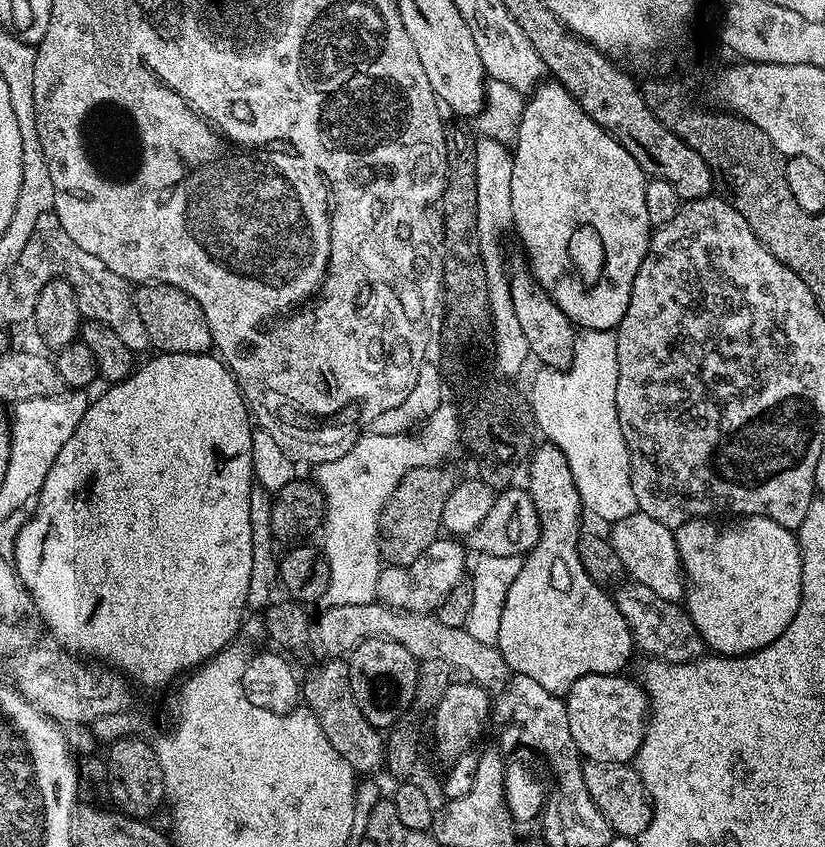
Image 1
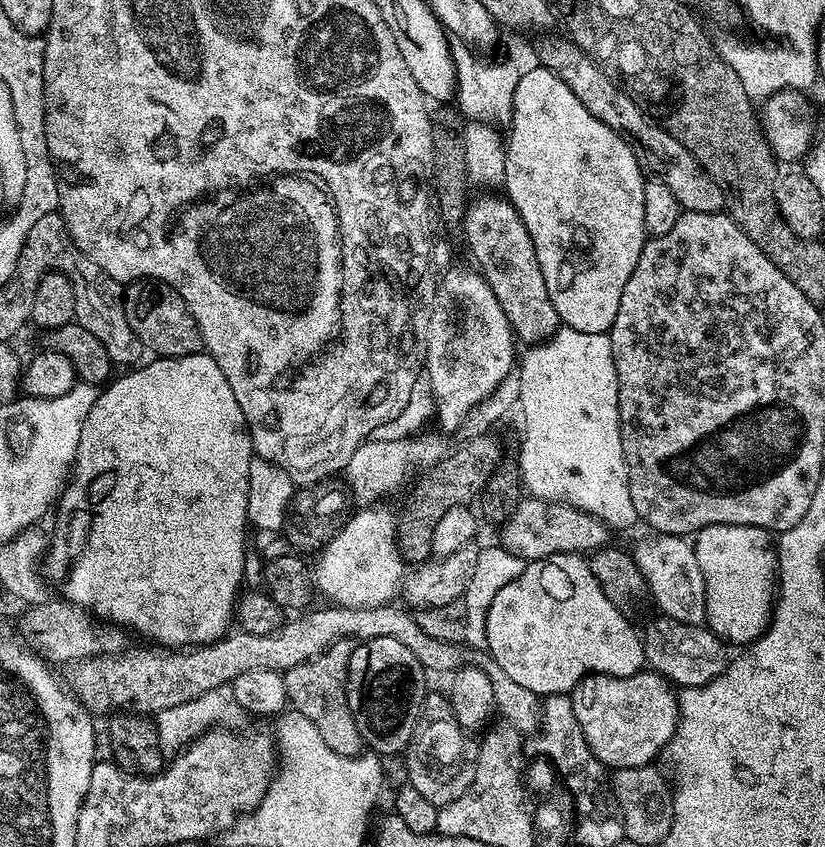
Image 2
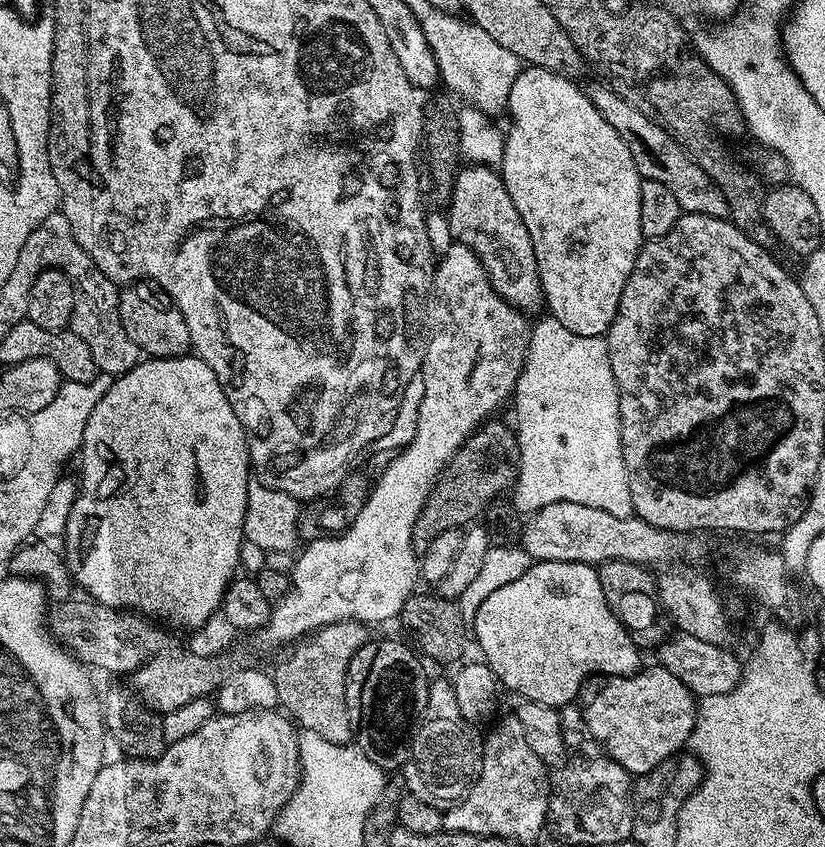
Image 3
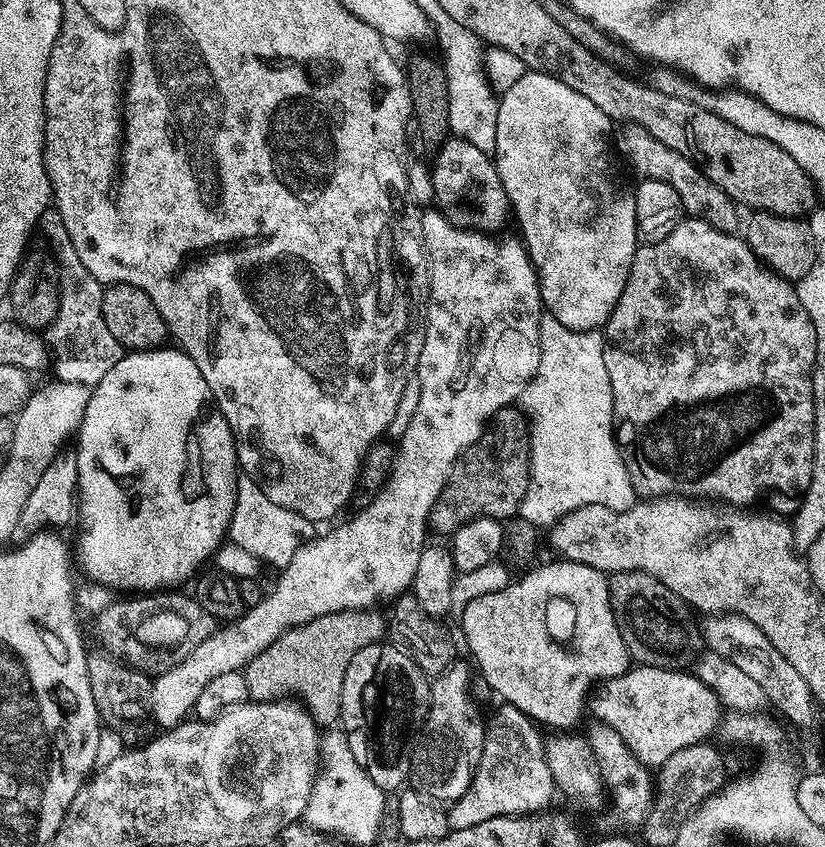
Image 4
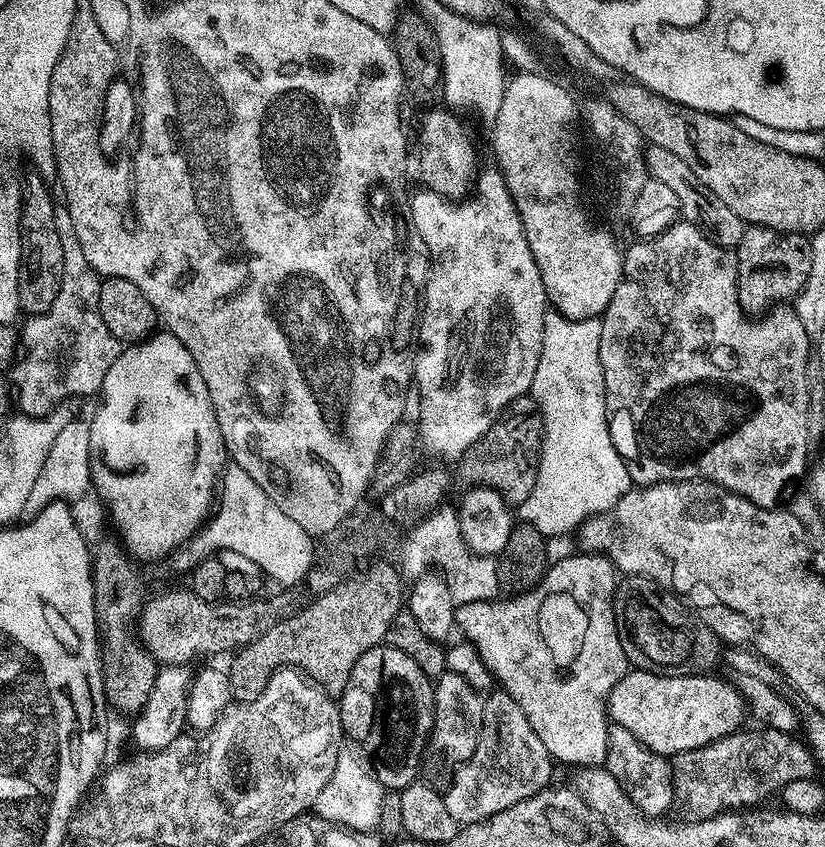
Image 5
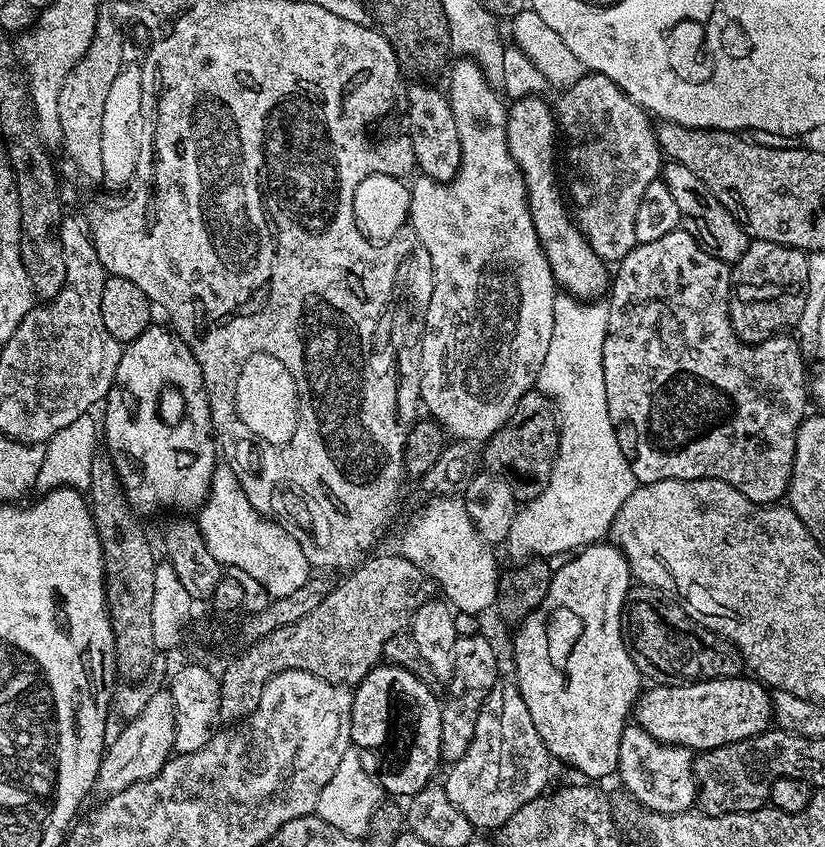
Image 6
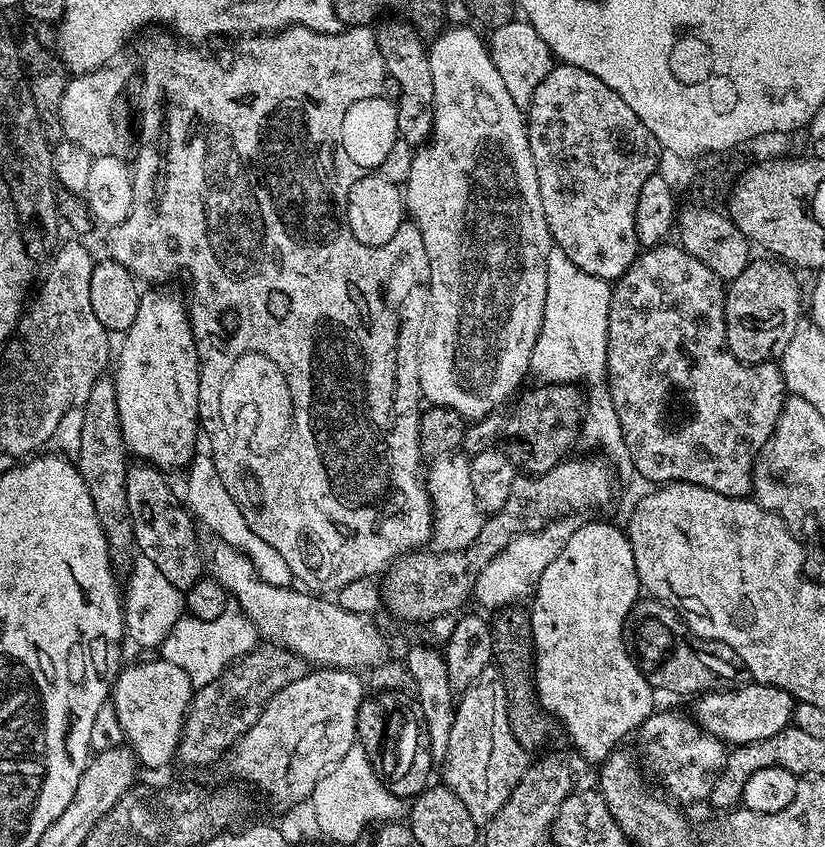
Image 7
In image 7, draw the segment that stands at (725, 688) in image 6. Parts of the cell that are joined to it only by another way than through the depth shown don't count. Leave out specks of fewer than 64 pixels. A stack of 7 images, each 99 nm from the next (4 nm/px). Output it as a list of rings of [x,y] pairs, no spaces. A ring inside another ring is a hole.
[[[749,682],[728,692],[706,692],[696,702],[696,712],[694,711],[696,723],[705,728],[711,736],[723,740],[728,746],[749,744],[758,742],[762,738],[770,738],[770,734],[778,734],[792,724],[794,707],[792,695],[769,684]]]

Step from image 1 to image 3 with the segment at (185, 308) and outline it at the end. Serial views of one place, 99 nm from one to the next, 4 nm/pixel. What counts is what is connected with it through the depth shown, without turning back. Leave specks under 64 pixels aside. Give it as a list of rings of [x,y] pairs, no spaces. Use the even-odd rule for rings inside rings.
[[[138,280],[120,288],[118,318],[130,342],[134,342],[134,346],[138,346],[145,357],[183,356],[192,348],[190,327],[186,326],[182,312],[170,294],[151,280]]]

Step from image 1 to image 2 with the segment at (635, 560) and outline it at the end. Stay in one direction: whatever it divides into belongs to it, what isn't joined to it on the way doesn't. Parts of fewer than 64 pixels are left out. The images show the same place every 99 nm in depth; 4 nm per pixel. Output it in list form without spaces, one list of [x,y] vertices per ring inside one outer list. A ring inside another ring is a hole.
[[[648,534],[645,540],[637,542],[634,555],[638,570],[642,570],[642,578],[648,587],[648,596],[660,607],[663,615],[683,624],[705,623],[706,586],[695,547],[685,537]]]

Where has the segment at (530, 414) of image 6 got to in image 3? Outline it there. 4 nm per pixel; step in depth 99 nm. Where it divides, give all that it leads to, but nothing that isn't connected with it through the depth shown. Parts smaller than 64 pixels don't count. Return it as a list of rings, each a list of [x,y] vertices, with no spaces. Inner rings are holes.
[[[497,418],[489,419],[469,436],[467,442],[448,461],[440,479],[432,487],[428,501],[422,506],[414,522],[413,546],[424,553],[426,546],[442,534],[442,530],[461,529],[473,523],[475,516],[483,517],[489,504],[503,488],[511,489],[520,473],[520,447],[515,431]]]

